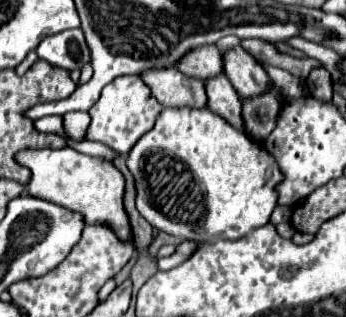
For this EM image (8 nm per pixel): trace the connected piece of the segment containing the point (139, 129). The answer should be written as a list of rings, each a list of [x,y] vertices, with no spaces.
[[[117,76],[103,88],[101,98],[89,110],[91,126],[87,130],[87,140],[103,142],[117,152],[127,154],[133,148],[133,144],[147,130],[153,128],[155,120],[159,118],[159,112],[163,112],[163,106],[155,100],[151,88],[147,88],[141,76]]]

